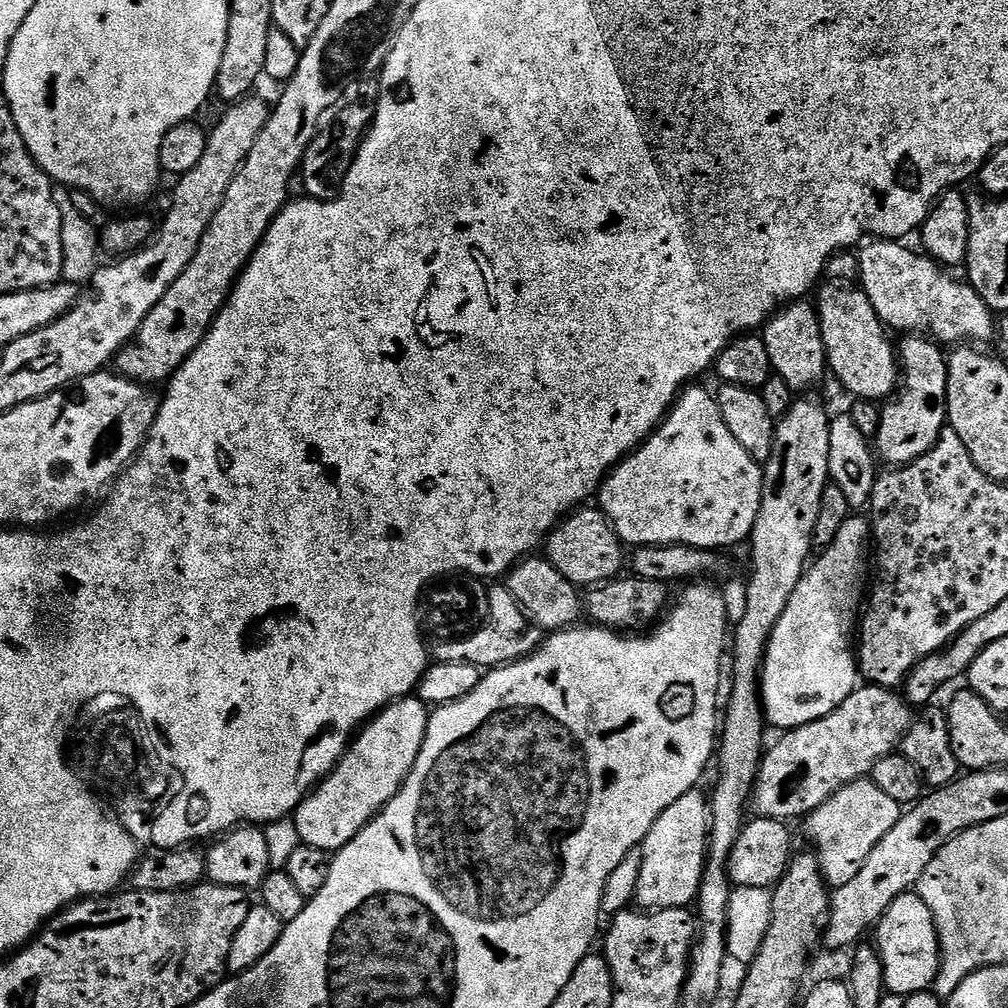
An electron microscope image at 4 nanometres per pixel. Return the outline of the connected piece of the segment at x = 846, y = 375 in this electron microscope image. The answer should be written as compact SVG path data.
M828 282L819 292L820 325L831 375L836 375L837 382L856 400L887 401L901 383L902 369L897 345L888 341L889 329L870 306L870 298L856 284Z

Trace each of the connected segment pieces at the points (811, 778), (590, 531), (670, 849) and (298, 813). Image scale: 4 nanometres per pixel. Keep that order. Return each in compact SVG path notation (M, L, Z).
M857 687L850 698L826 714L826 718L785 731L781 735L784 737L765 751L752 791L751 811L765 820L792 822L795 816L807 817L838 790L855 780L865 779L882 758L893 755L904 741L913 719L913 705L893 689Z
M581 506L571 513L549 535L546 558L566 578L577 586L595 586L614 580L626 568L626 545L603 511L596 506Z
M700 790L682 794L674 806L666 806L646 834L642 851L642 874L639 875L635 903L644 910L688 908L700 895L704 861L708 858L710 839L710 800Z
M415 695L405 696L403 700L396 700L387 708L377 712L349 744L347 752L340 759L340 763L336 765L336 769L320 781L305 796L304 801L296 807L294 819L298 826L300 843L318 846L318 850L326 850L330 854L335 854L348 845L400 793L406 778L412 773L414 762L418 762L418 754L422 750L422 742L426 738L429 715L429 705Z

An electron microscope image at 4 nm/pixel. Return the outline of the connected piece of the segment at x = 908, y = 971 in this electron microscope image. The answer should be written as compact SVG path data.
M913 890L904 892L882 914L880 921L876 923L874 929L874 947L879 952L884 966L884 987L888 992L893 992L899 996L909 996L919 992L927 992L935 985L936 978L940 974L940 938L936 935L936 923L934 914L930 914L930 906L922 902L920 893Z

